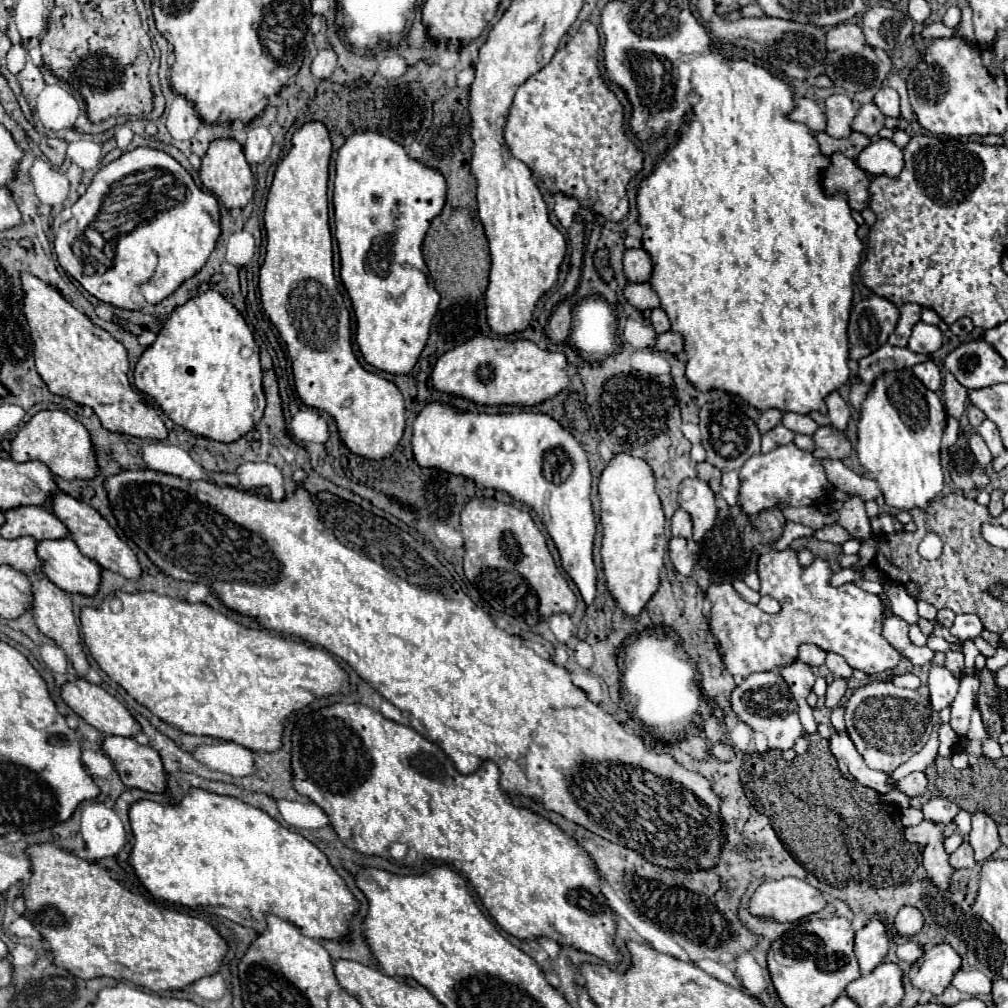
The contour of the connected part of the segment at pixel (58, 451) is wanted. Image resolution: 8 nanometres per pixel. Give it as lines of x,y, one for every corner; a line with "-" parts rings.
39,411
11,441
13,461
43,461
53,475
63,479
93,479
97,475
95,447
89,431
65,411

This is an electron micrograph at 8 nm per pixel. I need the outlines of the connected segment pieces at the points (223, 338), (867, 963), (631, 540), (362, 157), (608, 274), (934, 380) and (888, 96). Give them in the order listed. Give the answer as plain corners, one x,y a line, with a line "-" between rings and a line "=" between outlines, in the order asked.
207,291
199,297
193,297
189,299
185,305
177,307
165,321
163,329
159,331
157,335
157,341
147,347
147,351
139,357
137,365
135,365
135,387
143,393
147,393
149,397
155,399
155,403
161,407
161,411
175,423
175,425
181,425
183,429
195,433
195,435
203,435
207,439
213,439
213,441
219,441
219,443
233,443
237,439
241,439
243,435
247,435
251,429
255,429
255,425
261,421
263,417
263,411
265,411
265,393
263,393
263,371
261,371
261,361
259,361
259,347
257,347
257,341
253,337
253,333
249,331
245,319
241,317
241,313
223,297
219,295
217,291
=
871,919
861,931
855,933
855,957
861,971
873,971
883,963
889,951
889,935
879,919
=
615,453
599,477
601,525
603,525
603,571
605,581
619,609
637,617
659,587
659,573
667,541
663,537
665,517
655,493
655,479
649,463
629,453
=
373,131
347,137
337,153
335,167
335,237
341,255
341,281
357,317
359,351
365,361
379,371
395,375
409,373
429,339
429,327
439,305
439,293
433,287
421,247
431,221
441,213
447,201
445,177
433,171
433,167
425,167
425,163
409,157
405,147
397,141
=
603,247
603,249
599,249
599,251
595,253
593,263
595,263
595,267
597,267
599,275
609,283
609,281
613,279
613,267
611,267
611,263
609,263
609,251
607,251
605,247
=
927,359
925,363
915,365
913,367
913,375
919,377
925,383
925,387
929,387
931,391
939,391
939,387
942,386
941,371
931,359
=
883,87
875,95
875,105
881,109
887,117
899,117
899,93
891,87

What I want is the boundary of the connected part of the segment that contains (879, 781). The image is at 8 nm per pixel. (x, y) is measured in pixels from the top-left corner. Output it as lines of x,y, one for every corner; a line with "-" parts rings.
833,731
829,745
831,745
833,757
837,759
837,769
843,777
861,783
863,787
871,787
877,793
889,793
893,789
897,789
897,785
889,783
889,773
873,771
865,765
861,755
857,755
857,749
855,749
851,737
847,735
847,731
843,731
843,733

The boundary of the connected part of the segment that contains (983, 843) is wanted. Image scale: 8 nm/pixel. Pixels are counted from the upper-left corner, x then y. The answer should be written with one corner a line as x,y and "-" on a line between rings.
973,813
971,815
971,833
969,833
969,845
975,851
975,861
989,859
997,847
1001,845
997,835
997,823
987,813

